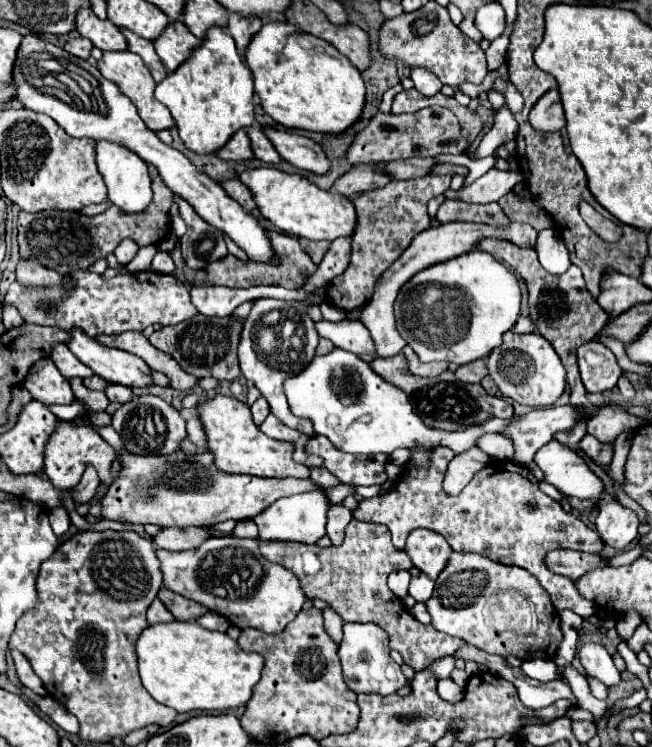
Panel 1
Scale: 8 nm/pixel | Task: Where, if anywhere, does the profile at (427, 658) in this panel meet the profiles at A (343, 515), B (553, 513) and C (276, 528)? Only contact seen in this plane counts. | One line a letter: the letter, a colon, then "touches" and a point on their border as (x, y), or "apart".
A: touches (344, 534)
B: touches (383, 526)
C: touches (287, 542)

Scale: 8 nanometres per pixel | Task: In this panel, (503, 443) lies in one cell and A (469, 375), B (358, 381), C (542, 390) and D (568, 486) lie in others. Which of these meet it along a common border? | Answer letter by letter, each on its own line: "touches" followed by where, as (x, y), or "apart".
A: apart
B: touches (484, 433)
C: apart
D: apart

